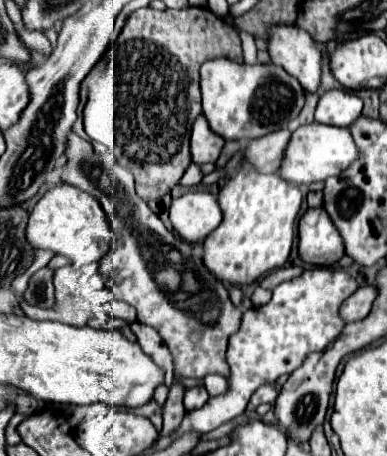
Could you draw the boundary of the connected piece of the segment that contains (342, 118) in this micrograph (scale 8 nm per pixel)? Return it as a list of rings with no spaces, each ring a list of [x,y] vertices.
[[[326,90],[316,108],[316,122],[350,126],[362,114],[362,100],[350,90]]]

